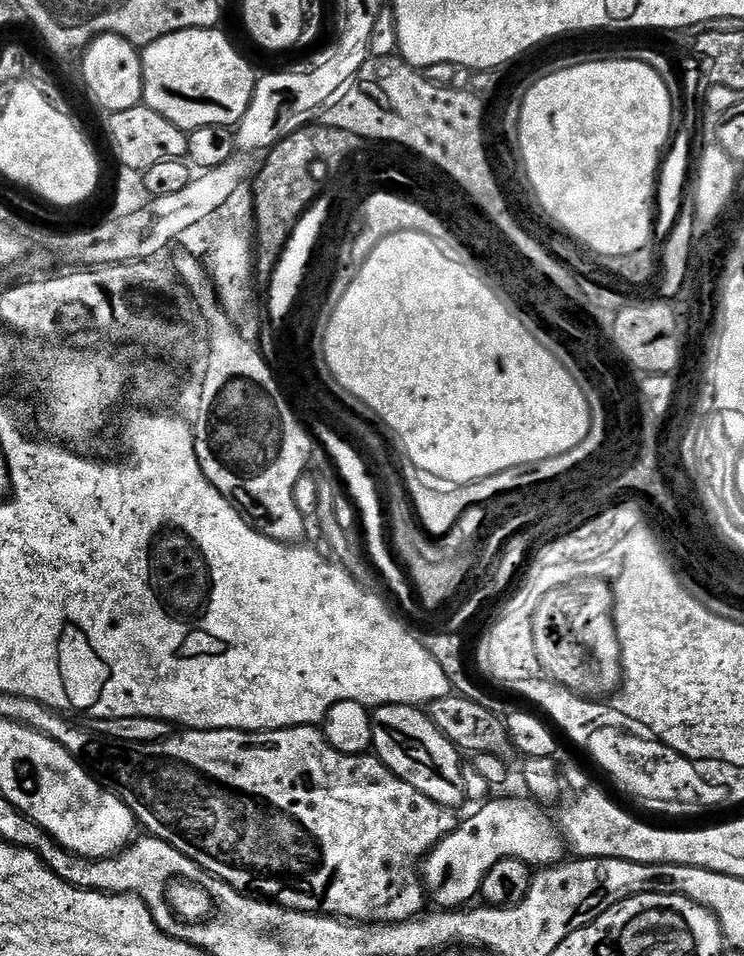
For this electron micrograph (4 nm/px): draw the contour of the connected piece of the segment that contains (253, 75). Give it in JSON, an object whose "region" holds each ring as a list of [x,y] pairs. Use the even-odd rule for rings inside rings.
{"region":[[[219,27],[191,28],[166,34],[152,44],[143,45],[140,61],[144,67],[143,107],[162,114],[183,132],[202,126],[226,126],[240,123],[256,89],[258,72],[228,41]]]}

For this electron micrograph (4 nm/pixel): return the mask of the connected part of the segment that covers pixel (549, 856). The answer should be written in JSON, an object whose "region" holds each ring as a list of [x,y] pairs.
{"region":[[[489,799],[481,803],[473,816],[468,816],[457,823],[454,831],[442,842],[438,842],[428,851],[422,861],[422,883],[427,899],[432,900],[437,909],[456,910],[480,896],[480,887],[494,866],[503,860],[521,860],[533,870],[551,868],[565,859],[566,845],[556,826],[535,808],[535,803],[527,804],[524,800]]]}

